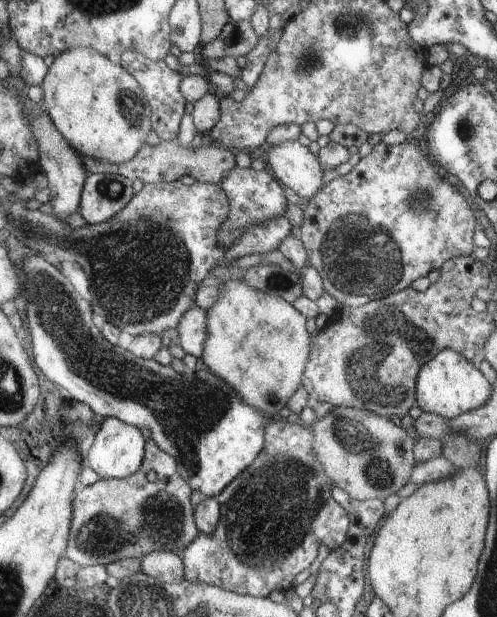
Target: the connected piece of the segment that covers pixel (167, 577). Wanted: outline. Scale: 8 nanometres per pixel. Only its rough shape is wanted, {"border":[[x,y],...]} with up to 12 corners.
{"border":[[152,551],[140,569],[162,583],[185,580],[181,556]]}

